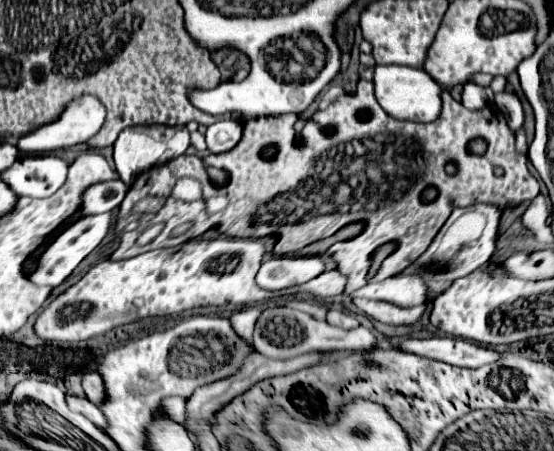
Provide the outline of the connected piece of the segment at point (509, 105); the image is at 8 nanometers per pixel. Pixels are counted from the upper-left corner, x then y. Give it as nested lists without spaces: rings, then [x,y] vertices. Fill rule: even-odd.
[[[512,91],[496,93],[494,101],[496,101],[498,109],[502,109],[506,113],[508,125],[512,127],[512,131],[518,131],[518,127],[524,123],[524,111],[522,111],[522,103],[516,97],[516,93],[512,93]]]

